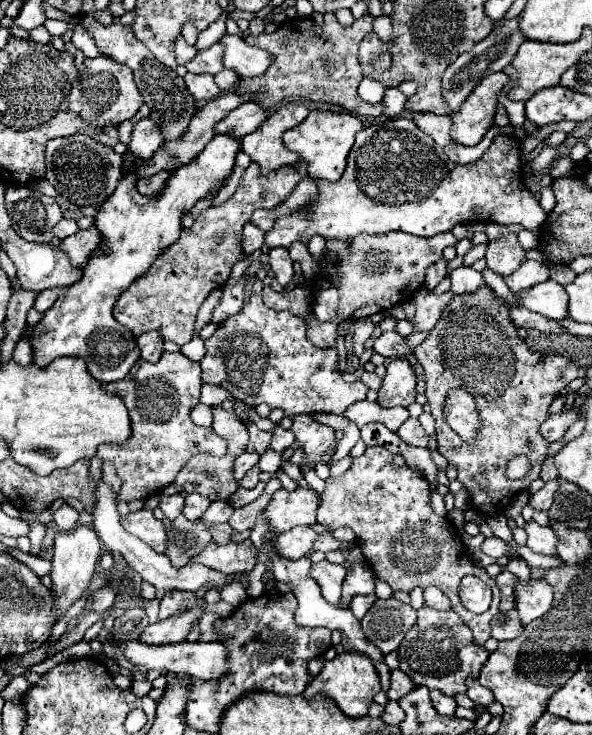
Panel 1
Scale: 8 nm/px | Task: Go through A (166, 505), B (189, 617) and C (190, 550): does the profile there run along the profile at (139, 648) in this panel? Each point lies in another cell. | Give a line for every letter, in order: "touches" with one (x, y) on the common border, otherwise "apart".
A: apart
B: touches (161, 643)
C: apart

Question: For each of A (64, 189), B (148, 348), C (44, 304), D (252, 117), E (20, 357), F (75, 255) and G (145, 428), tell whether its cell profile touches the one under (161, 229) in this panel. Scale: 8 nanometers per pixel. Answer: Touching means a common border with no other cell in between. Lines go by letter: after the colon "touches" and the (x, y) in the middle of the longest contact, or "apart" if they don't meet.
A: touches (113, 192)
B: touches (138, 347)
C: touches (56, 300)
D: touches (229, 134)
E: touches (30, 347)
F: touches (98, 246)
G: touches (125, 375)

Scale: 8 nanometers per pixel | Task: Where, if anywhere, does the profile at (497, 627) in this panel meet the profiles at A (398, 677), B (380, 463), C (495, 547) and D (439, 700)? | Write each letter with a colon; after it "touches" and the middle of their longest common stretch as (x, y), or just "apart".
A: apart
B: touches (490, 622)
C: apart
D: apart

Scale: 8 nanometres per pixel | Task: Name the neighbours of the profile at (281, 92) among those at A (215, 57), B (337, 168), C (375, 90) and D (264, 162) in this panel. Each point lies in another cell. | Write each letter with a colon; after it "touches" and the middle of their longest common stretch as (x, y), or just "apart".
A: apart
B: touches (351, 113)
C: touches (362, 98)
D: touches (288, 102)

